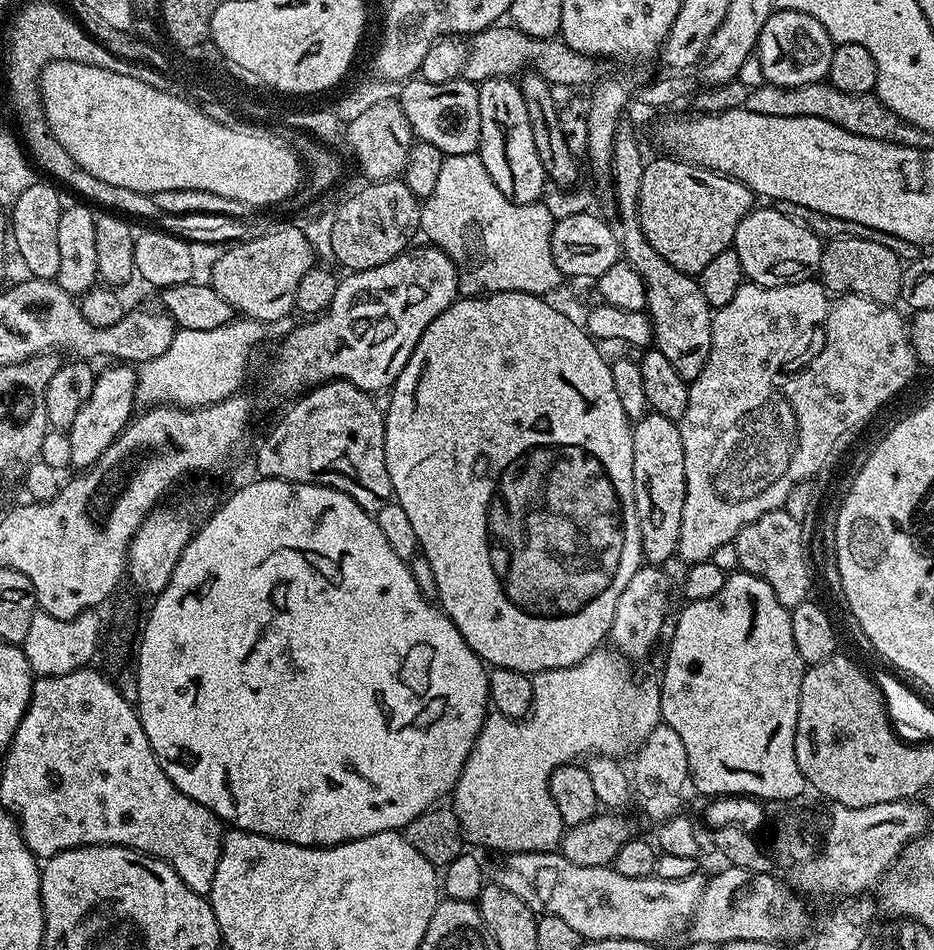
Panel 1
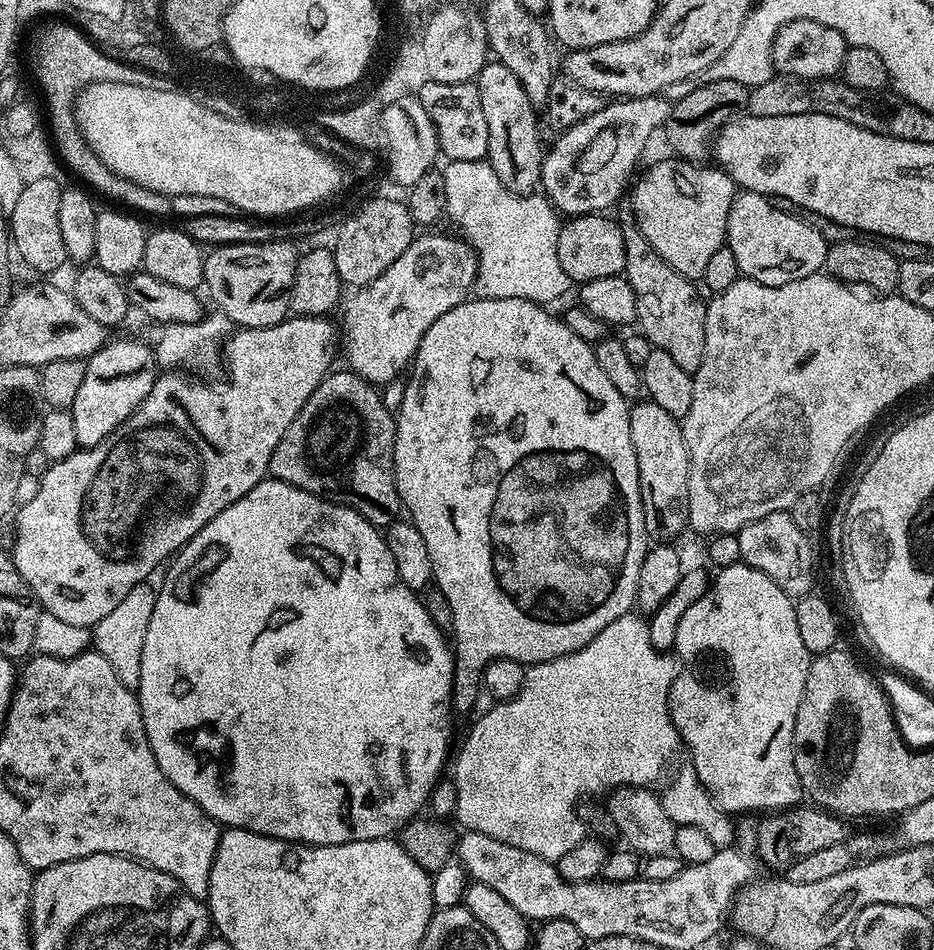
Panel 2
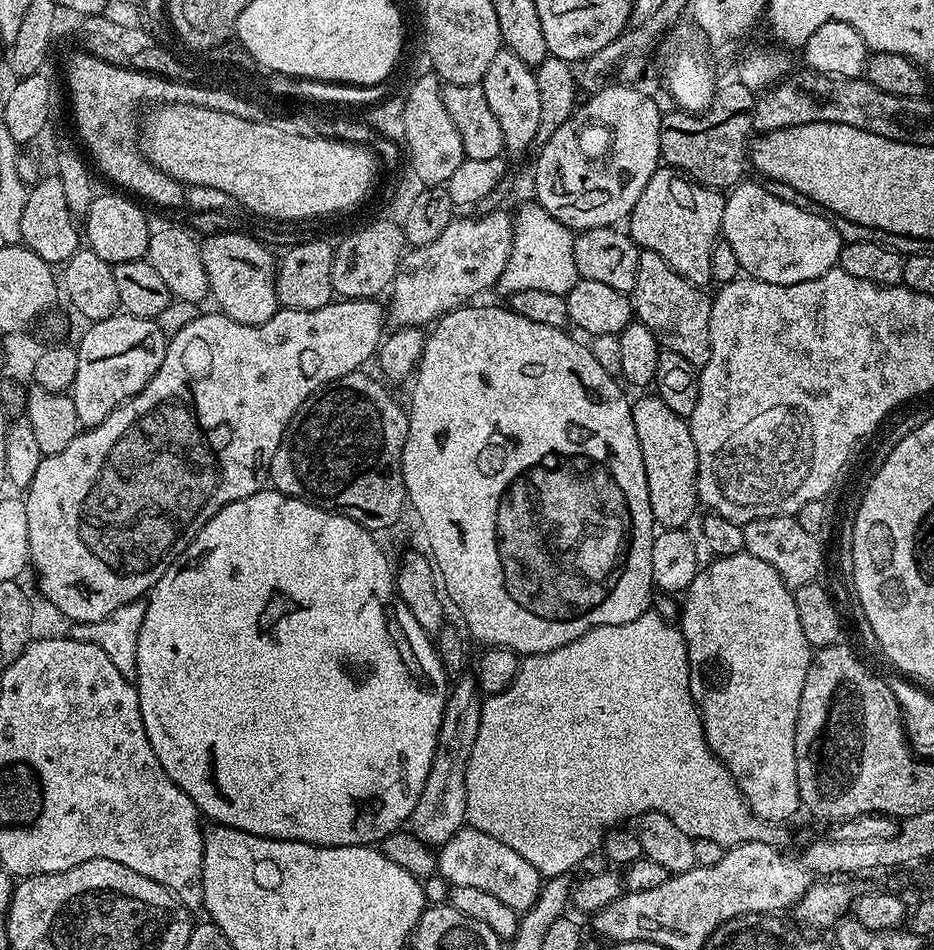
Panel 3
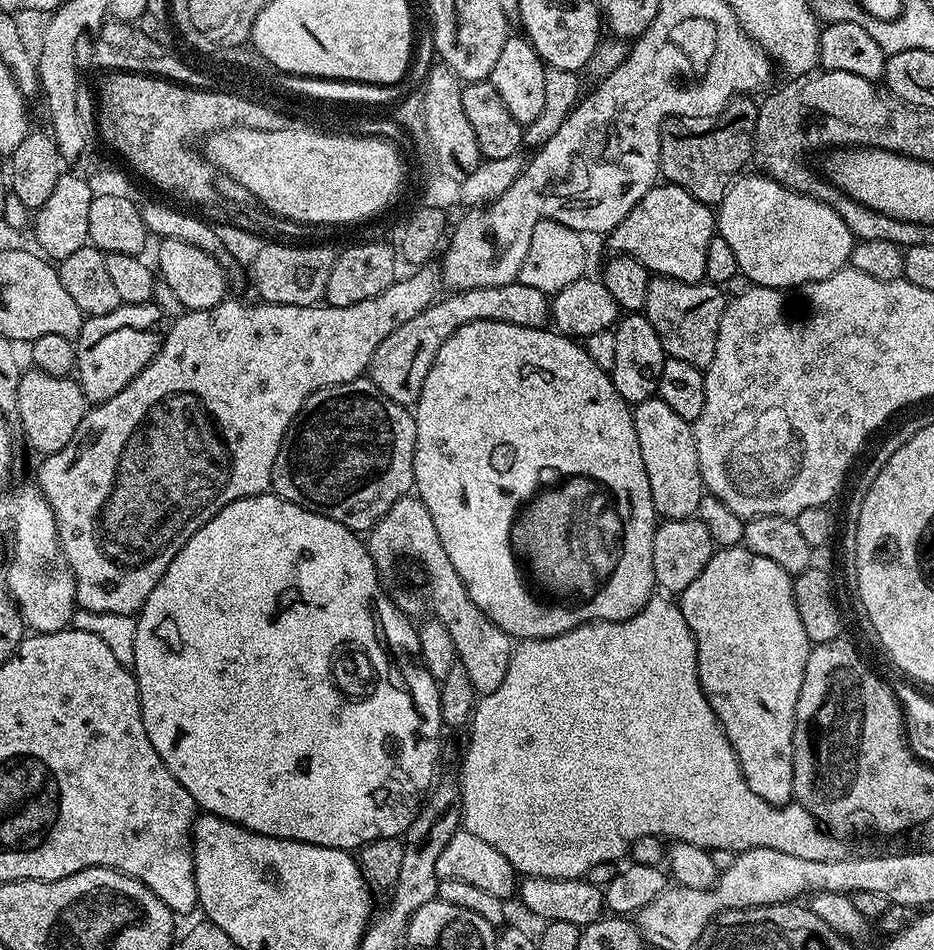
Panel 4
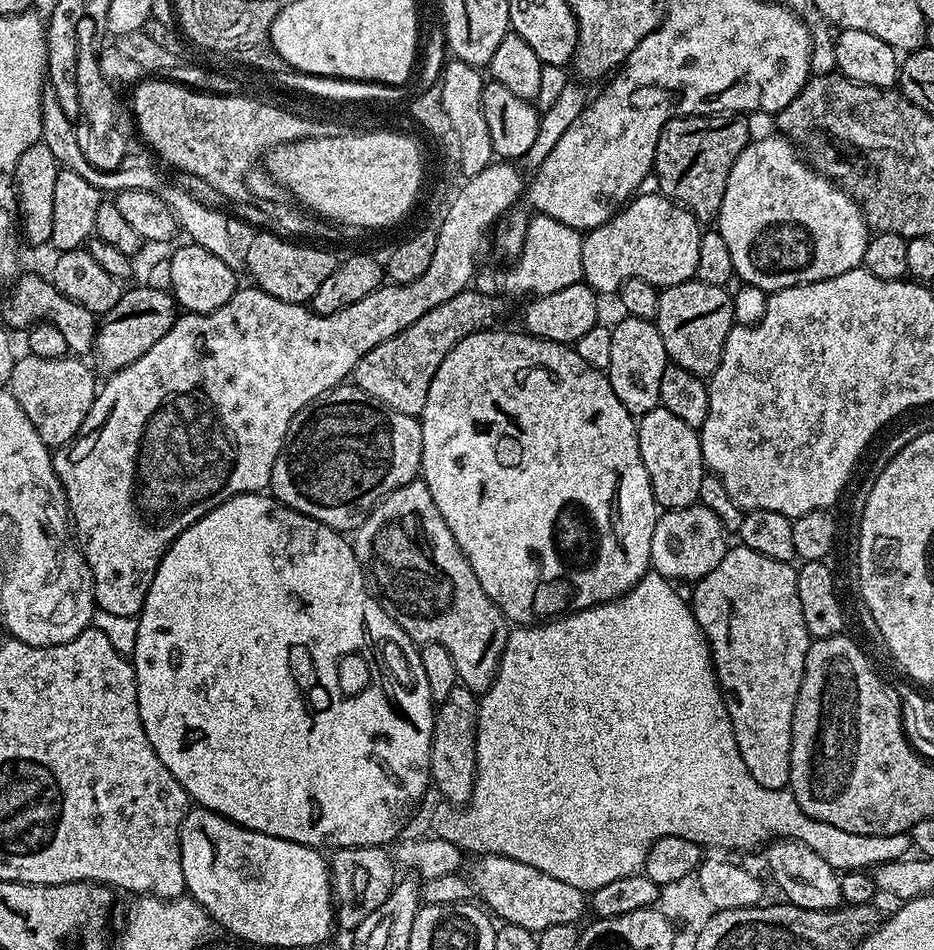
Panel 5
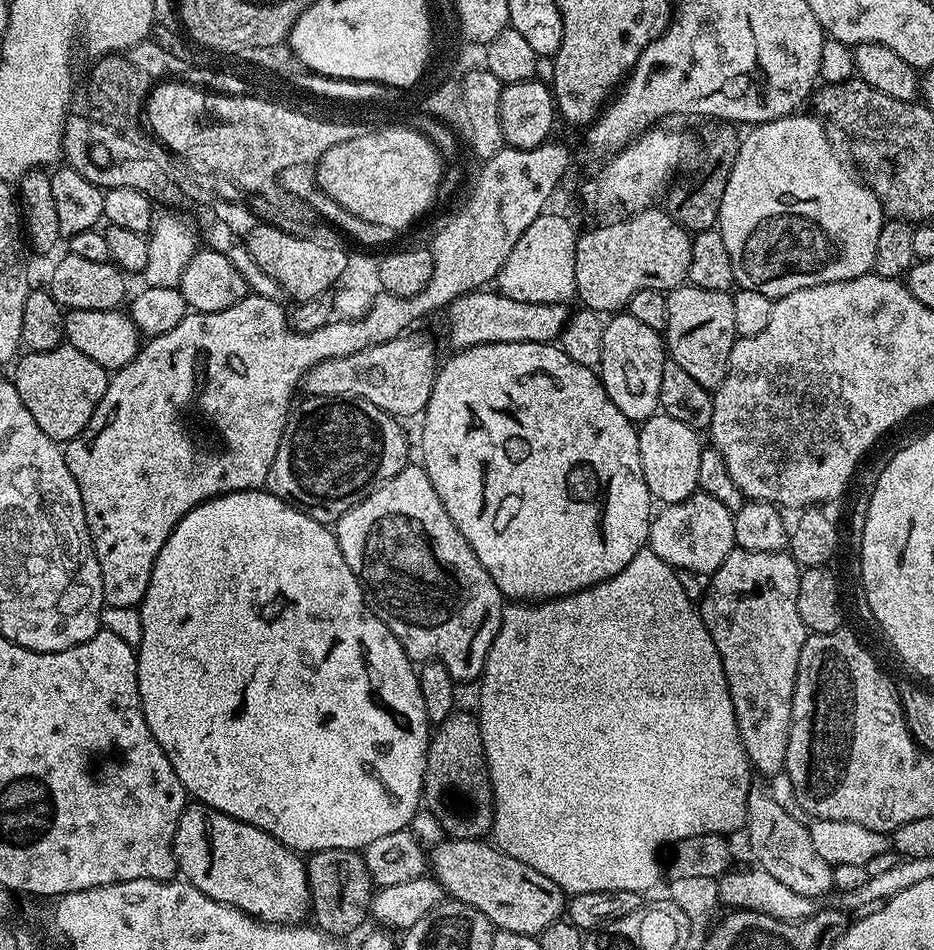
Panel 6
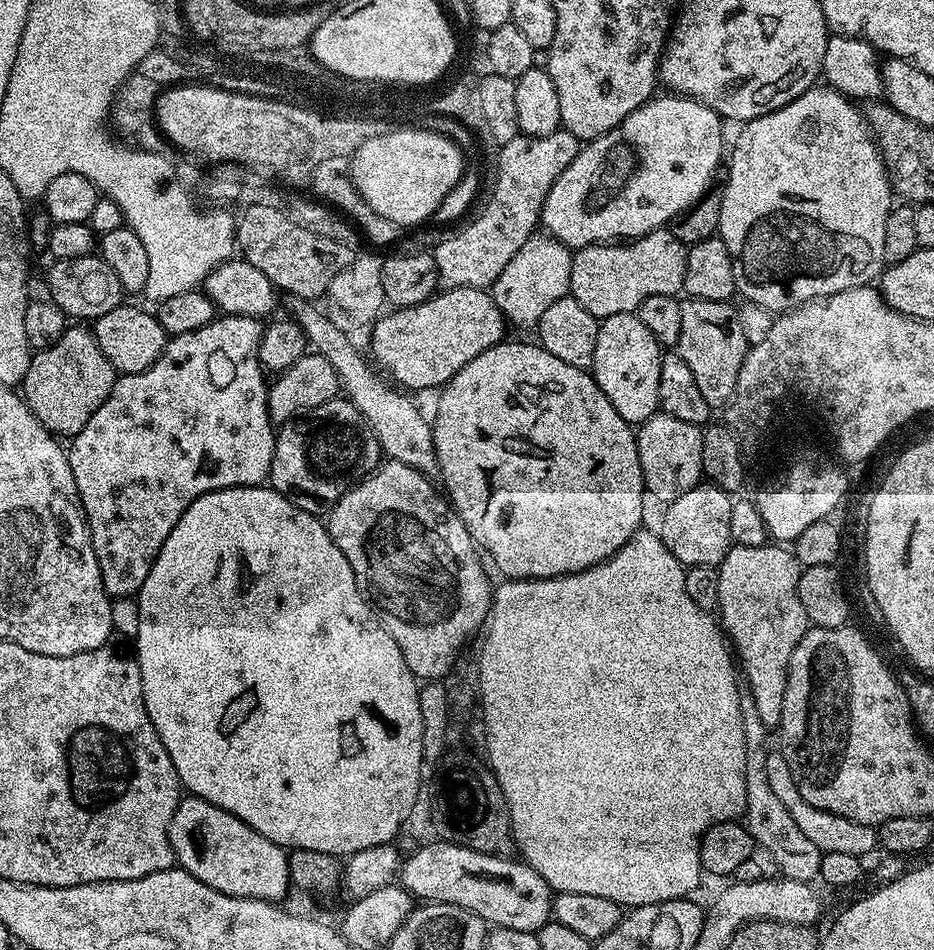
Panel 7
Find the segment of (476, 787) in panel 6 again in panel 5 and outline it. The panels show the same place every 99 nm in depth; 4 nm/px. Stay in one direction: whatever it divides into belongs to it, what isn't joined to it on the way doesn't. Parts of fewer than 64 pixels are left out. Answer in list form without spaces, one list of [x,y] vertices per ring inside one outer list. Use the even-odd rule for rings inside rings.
[[[463,686],[450,690],[449,696],[439,701],[434,712],[432,721],[432,745],[430,746],[430,762],[432,770],[430,773],[431,783],[446,799],[449,805],[463,806],[467,804],[474,790],[474,778],[476,777],[476,739],[478,738],[478,710],[480,701],[477,693]]]

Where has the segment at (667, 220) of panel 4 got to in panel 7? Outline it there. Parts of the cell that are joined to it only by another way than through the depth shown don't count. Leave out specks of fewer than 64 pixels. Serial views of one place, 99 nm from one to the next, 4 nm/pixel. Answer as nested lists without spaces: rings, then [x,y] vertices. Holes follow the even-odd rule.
[[[667,227],[656,228],[627,242],[605,242],[572,253],[569,293],[598,318],[635,312],[650,294],[676,296],[686,278],[688,248]]]

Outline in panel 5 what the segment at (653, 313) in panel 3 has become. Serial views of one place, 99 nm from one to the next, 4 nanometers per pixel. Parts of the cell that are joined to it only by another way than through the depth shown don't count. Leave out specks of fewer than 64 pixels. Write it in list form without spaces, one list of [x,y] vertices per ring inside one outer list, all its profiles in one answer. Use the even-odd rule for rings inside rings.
[[[695,278],[660,292],[658,314],[654,323],[671,363],[682,366],[682,370],[690,370],[690,374],[701,378],[711,377],[712,372],[718,370],[726,338],[737,319],[730,293],[728,288],[703,284]]]

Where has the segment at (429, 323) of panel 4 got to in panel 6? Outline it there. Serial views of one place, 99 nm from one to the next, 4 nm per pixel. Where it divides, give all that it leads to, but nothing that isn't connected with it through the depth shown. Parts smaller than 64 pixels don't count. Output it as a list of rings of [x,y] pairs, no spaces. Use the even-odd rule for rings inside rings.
[[[415,332],[396,336],[381,344],[370,344],[354,354],[318,362],[304,376],[303,395],[308,398],[321,396],[339,400],[365,400],[397,418],[419,417],[430,402],[438,359],[435,342],[426,333]]]

